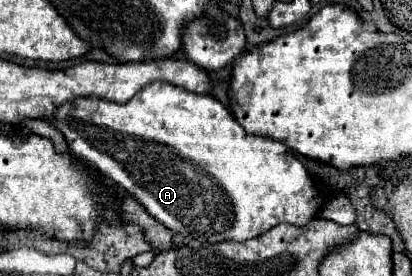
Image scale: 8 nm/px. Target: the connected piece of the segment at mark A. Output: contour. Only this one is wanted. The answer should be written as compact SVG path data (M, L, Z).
M151 82L125 104L115 104L103 98L63 102L63 106L55 110L55 122L49 124L65 136L75 156L97 166L109 180L135 196L153 218L165 224L171 232L179 232L187 238L205 238L207 242L245 242L281 222L305 226L317 216L319 206L329 198L327 192L313 184L305 166L283 142L247 134L219 100L173 84Z

